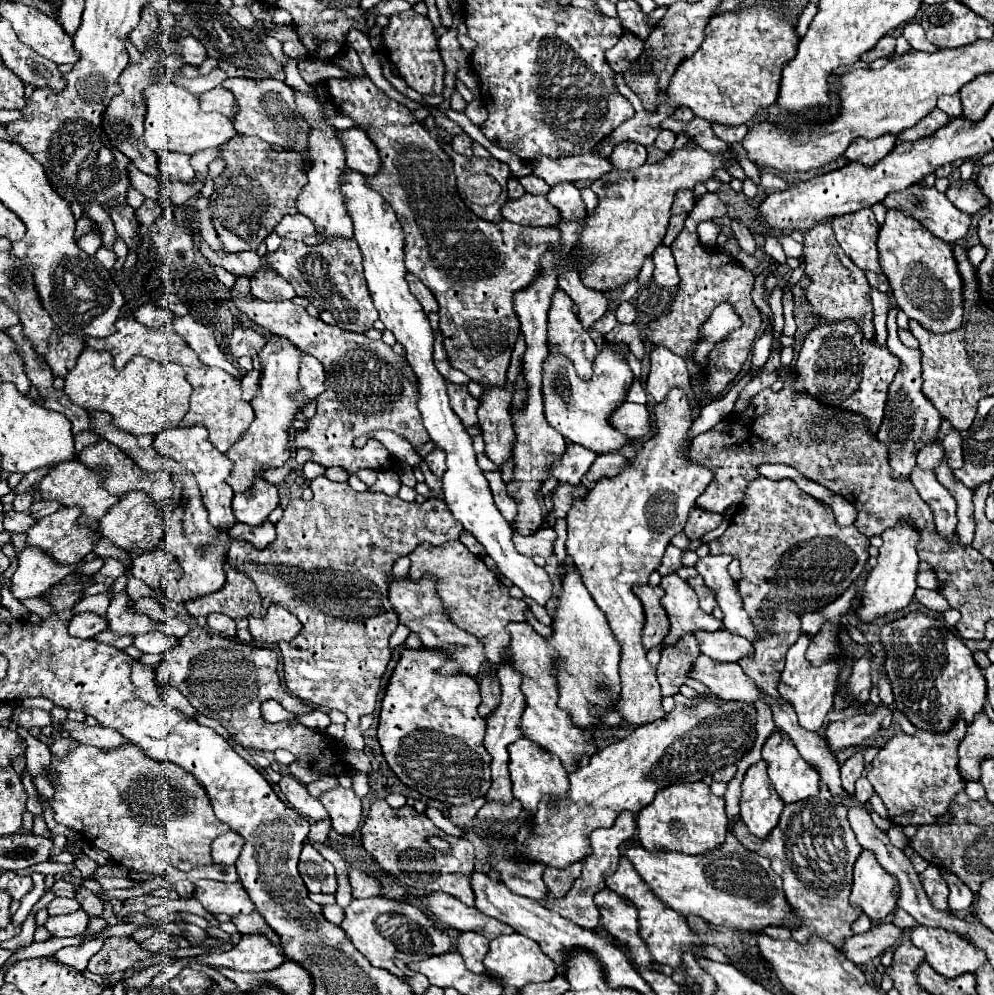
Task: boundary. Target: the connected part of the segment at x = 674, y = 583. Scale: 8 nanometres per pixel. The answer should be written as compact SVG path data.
M673 573L663 577L659 587L665 591L663 609L667 611L667 617L671 623L665 643L675 645L675 641L685 633L717 631L723 627L723 623L717 621L713 615L701 611L697 595L689 587L689 583L683 581L679 575Z

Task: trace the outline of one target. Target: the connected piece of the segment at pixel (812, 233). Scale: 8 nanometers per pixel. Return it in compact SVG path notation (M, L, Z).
M829 221L817 223L805 233L803 257L805 257L805 273L813 277L813 283L805 289L805 297L813 305L817 319L825 319L829 323L835 319L853 319L859 323L863 335L871 339L875 335L873 307L869 297L871 287L865 279L865 273L843 253L843 249L839 249L839 243L835 239Z

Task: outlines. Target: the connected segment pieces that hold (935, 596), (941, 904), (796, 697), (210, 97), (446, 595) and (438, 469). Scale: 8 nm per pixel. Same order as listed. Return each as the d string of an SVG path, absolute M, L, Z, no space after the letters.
M917 587L915 591L915 597L921 605L925 605L927 609L933 609L933 611L949 611L951 607L947 605L947 599L937 591L937 589L923 589L923 587Z
M929 865L927 871L919 873L919 881L931 901L931 905L939 911L947 911L947 897L949 897L949 889L945 879L941 877L939 869L935 865Z
M801 633L797 643L789 647L787 663L785 663L785 669L781 673L781 681L779 681L777 689L779 689L781 697L785 697L787 701L793 703L797 717L799 717L799 725L807 731L817 731L823 725L825 715L829 713L829 709L833 705L833 697L837 691L837 681L839 681L841 669L851 667L855 663L855 659L847 653L847 645L839 643L839 655L835 659L829 659L827 663L815 667L805 659L805 651L809 647L809 641L811 641L811 637L807 637L807 633Z
M221 85L215 87L215 89L211 89L211 91L207 91L207 93L203 93L199 99L201 99L201 109L203 111L217 111L217 113L225 115L231 121L237 115L235 97L227 89L223 89Z
M447 541L441 547L421 543L415 551L411 551L409 559L411 581L419 581L423 575L435 575L437 593L443 601L443 611L449 621L483 641L487 659L491 663L503 663L507 657L505 647L509 643L505 625L511 621L525 621L523 611L527 609L527 603L511 597L509 589L493 575L493 571L487 569L483 559L473 555L461 541Z
M435 445L433 451L427 453L425 463L429 465L429 469L431 469L437 477L443 477L443 473L445 473L445 453L443 453L443 449L437 449L437 445Z

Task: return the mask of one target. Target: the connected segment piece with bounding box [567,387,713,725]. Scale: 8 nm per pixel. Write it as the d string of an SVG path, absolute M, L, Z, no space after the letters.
M673 387L665 401L655 403L651 407L655 431L653 435L637 449L635 457L627 461L627 465L615 477L601 477L593 489L573 501L573 507L567 515L567 555L573 559L575 567L579 569L585 587L589 589L595 603L607 615L609 627L615 639L621 643L621 703L619 709L623 719L633 725L643 725L665 717L661 709L661 689L655 679L655 667L647 663L645 649L641 645L641 629L643 629L643 605L631 591L633 585L643 585L649 581L649 575L659 567L663 553L671 539L683 531L687 523L689 509L695 505L695 499L707 489L713 473L711 469L699 465L697 461L689 459L689 429L693 425L693 407L687 393L681 387Z

